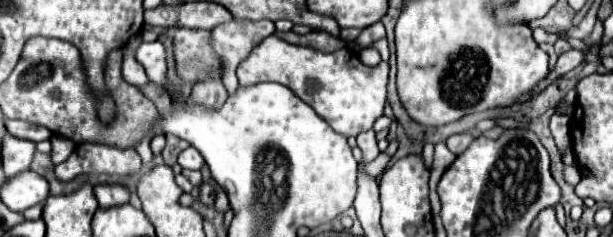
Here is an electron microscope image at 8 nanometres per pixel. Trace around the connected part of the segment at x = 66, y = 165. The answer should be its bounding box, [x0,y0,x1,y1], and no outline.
[55,142,141,182]

